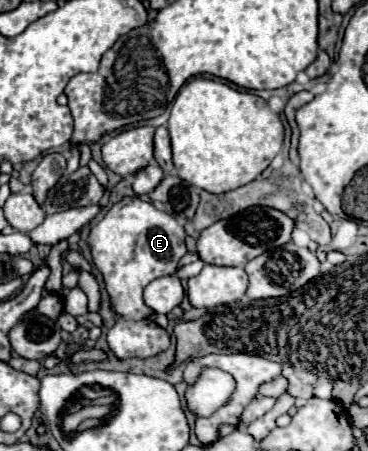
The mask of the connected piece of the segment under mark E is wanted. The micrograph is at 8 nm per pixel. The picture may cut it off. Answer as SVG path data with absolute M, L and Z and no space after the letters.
M133 197L119 207L115 203L109 213L99 221L89 233L89 245L97 269L103 273L107 291L113 301L113 309L119 313L119 321L109 329L107 343L109 349L119 357L151 357L165 351L171 341L165 329L145 323L151 313L143 303L143 289L157 277L171 275L179 267L179 259L187 253L185 249L185 231L177 221L159 211L149 201Z

